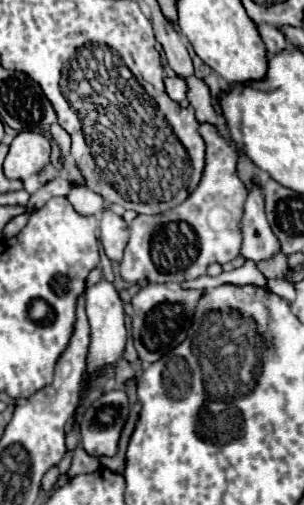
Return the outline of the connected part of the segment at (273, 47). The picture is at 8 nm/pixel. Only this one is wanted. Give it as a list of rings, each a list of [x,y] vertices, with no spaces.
[[[259,25],[259,33],[267,45],[267,51],[271,55],[275,55],[277,51],[285,51],[287,49],[287,41],[283,37],[283,33],[277,27],[269,27],[269,25]]]

